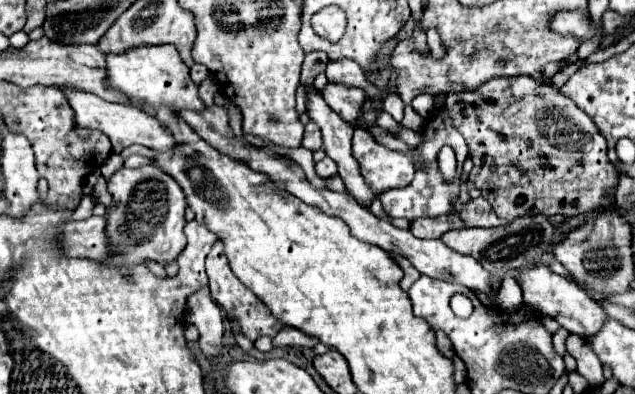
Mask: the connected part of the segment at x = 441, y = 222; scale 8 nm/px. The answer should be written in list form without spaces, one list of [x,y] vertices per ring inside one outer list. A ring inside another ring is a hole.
[[[438,216],[438,218],[424,218],[424,220],[414,220],[410,222],[410,232],[414,232],[418,238],[440,238],[450,230],[450,218],[448,216]]]

